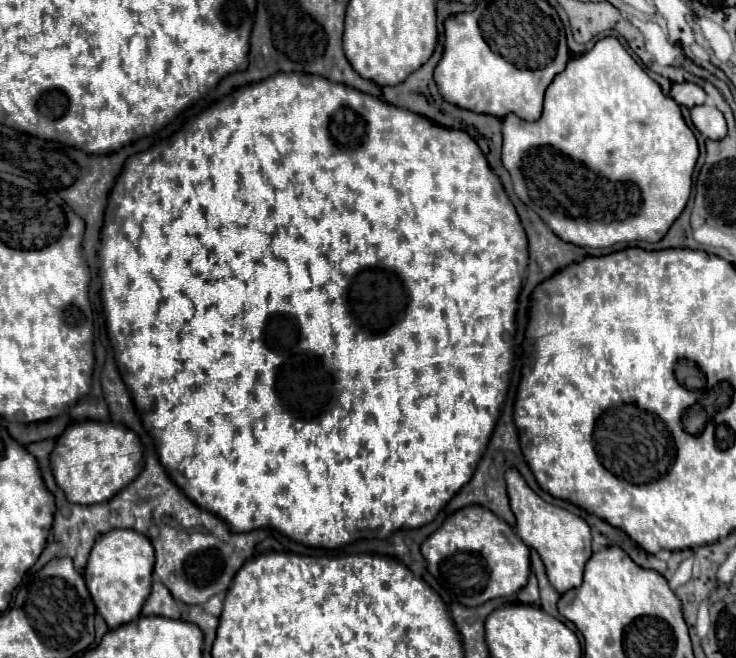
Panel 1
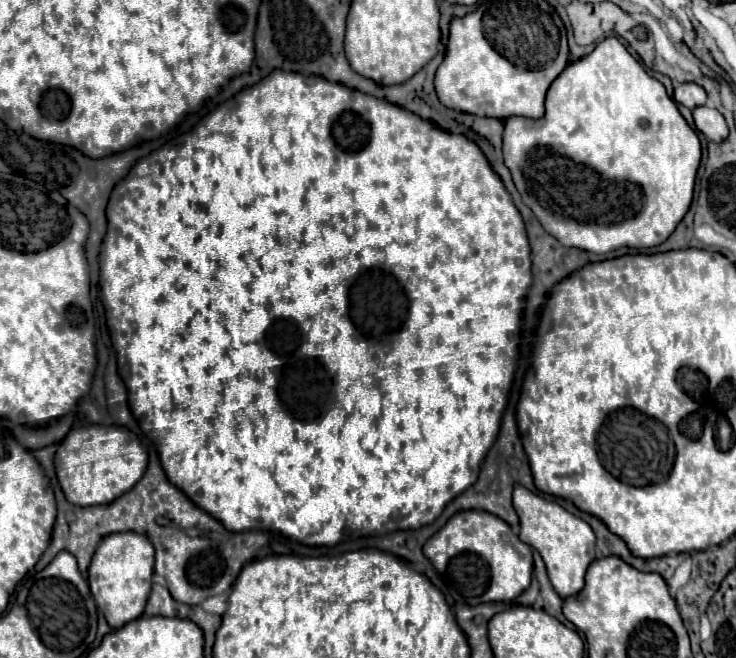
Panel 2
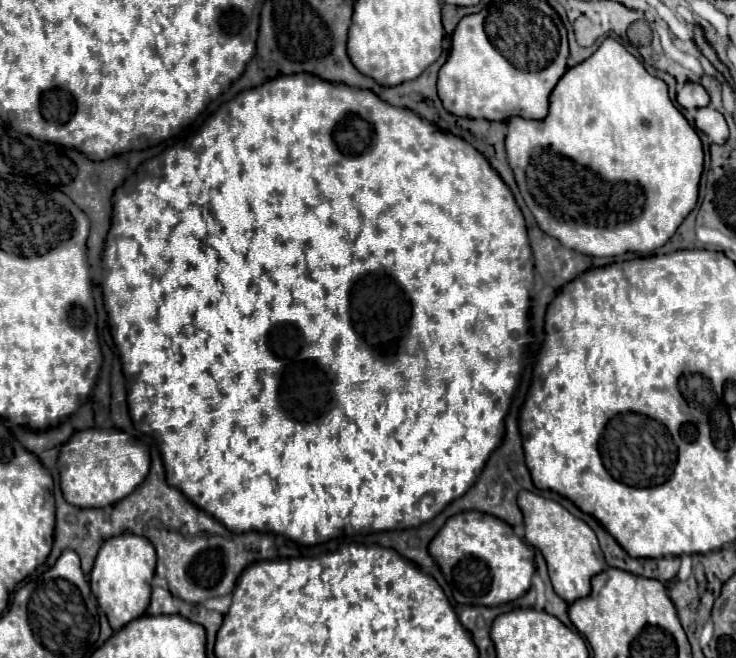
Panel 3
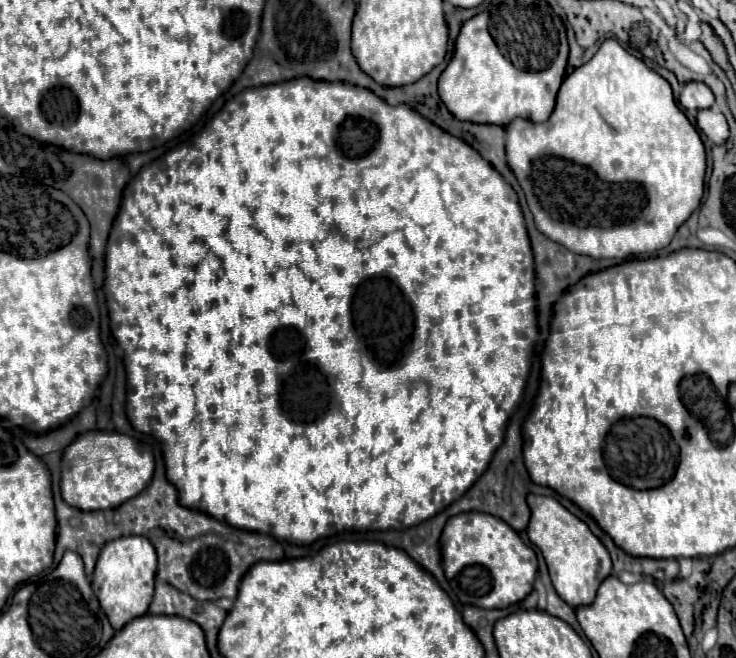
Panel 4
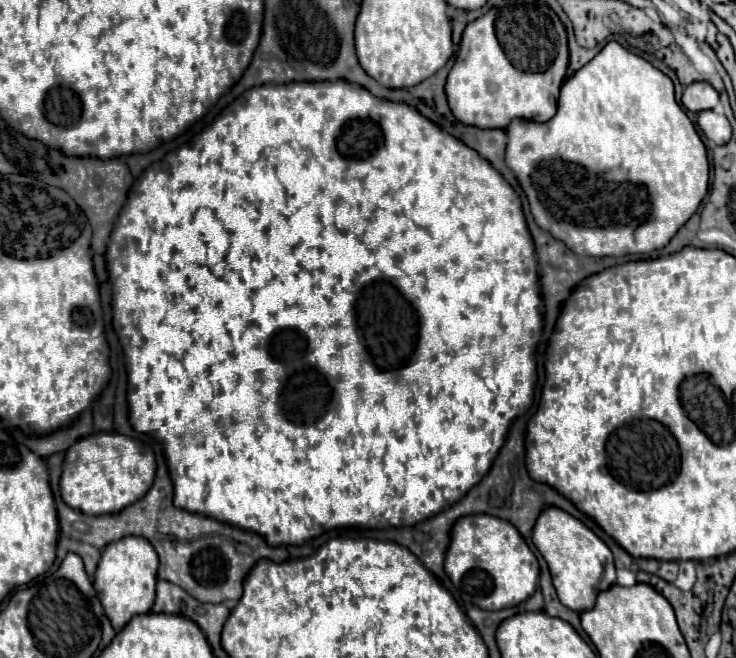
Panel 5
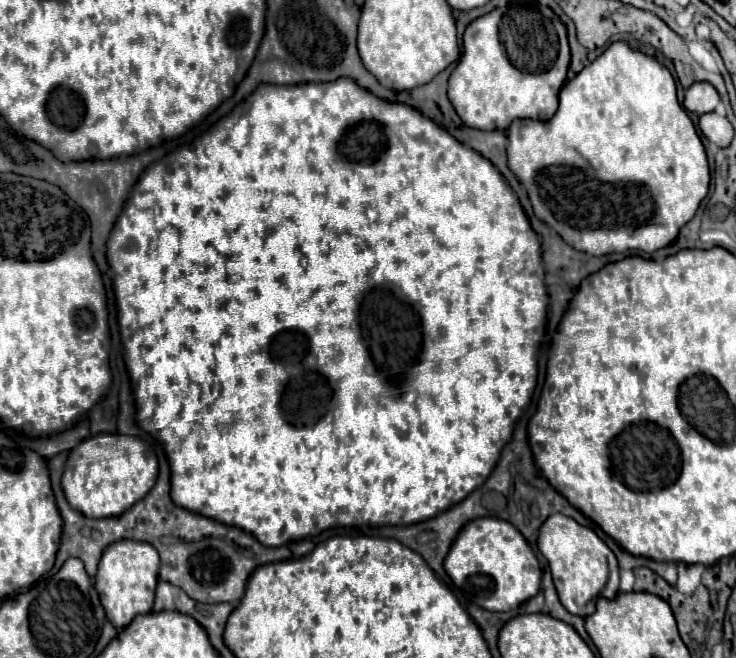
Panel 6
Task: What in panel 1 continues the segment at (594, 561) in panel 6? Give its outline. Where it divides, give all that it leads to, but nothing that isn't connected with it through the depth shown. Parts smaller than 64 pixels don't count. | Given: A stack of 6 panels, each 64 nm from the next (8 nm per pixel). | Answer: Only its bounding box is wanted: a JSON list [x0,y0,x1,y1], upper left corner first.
[506,470,592,594]

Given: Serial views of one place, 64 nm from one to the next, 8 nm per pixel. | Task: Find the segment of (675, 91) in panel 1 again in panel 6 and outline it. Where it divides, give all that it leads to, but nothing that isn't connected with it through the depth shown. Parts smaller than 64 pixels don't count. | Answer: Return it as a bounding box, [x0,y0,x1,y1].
[684,82,720,116]

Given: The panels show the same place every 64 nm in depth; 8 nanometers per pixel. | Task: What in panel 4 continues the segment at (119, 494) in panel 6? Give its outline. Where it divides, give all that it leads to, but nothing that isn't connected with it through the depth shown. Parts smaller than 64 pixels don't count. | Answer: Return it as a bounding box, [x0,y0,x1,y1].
[60,432,154,512]

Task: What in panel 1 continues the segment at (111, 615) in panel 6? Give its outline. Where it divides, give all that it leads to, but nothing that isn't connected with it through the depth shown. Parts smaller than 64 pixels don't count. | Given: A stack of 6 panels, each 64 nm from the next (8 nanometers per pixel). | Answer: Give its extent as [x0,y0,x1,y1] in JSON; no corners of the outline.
[84,530,154,628]

